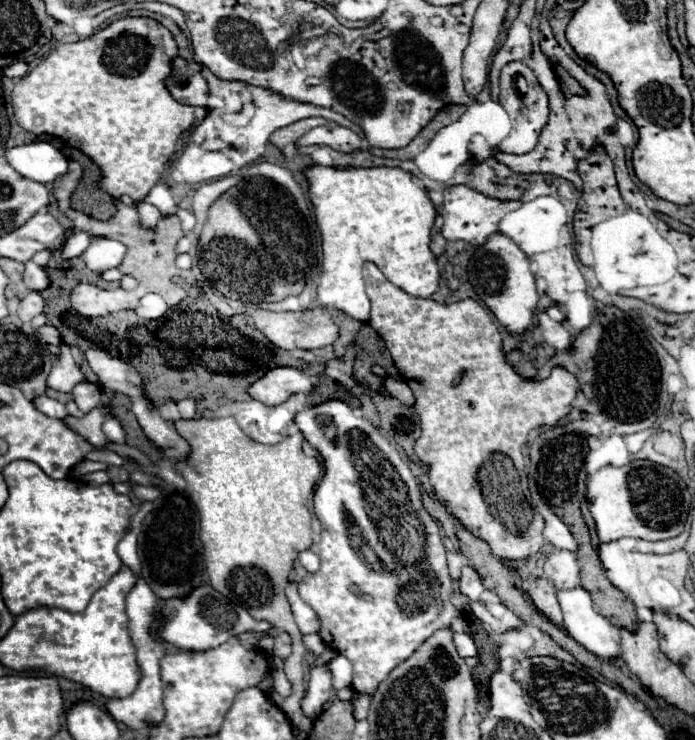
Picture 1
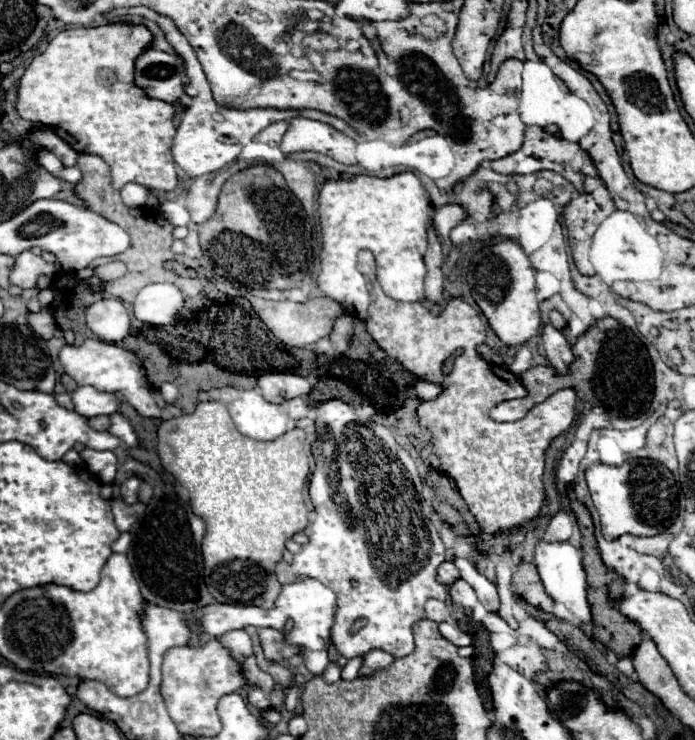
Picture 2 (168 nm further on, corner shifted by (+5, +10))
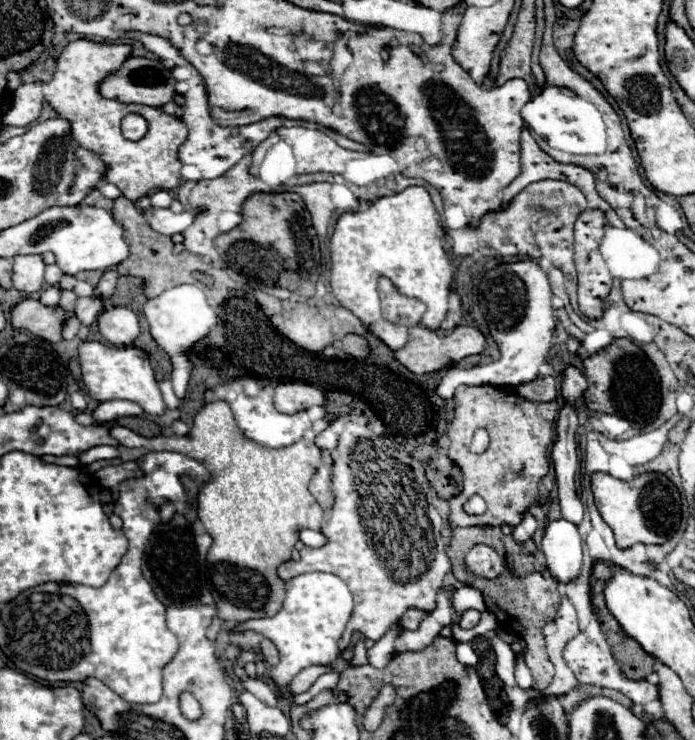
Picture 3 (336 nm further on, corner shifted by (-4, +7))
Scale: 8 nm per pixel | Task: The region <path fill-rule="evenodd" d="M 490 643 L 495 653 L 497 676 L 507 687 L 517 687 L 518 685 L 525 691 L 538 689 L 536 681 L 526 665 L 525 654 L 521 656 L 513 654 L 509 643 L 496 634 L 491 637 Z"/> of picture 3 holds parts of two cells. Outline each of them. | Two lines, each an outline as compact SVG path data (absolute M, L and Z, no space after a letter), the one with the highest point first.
M496 634L491 637L490 643L495 653L497 676L507 687L517 687L515 682L516 655L513 654L509 643Z
M525 654L516 656L515 666L515 682L521 689L529 691L529 689L538 689L534 677L531 675L529 667L526 665Z

